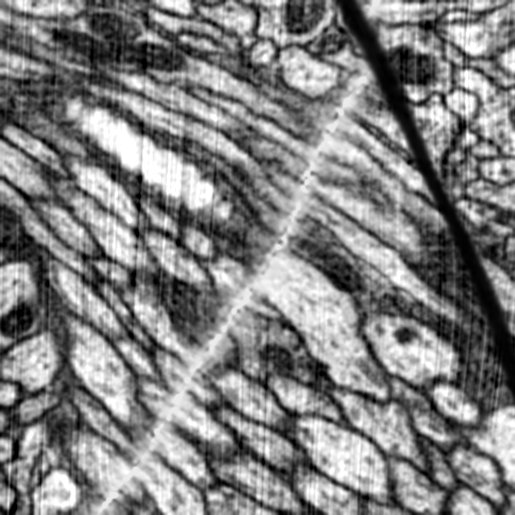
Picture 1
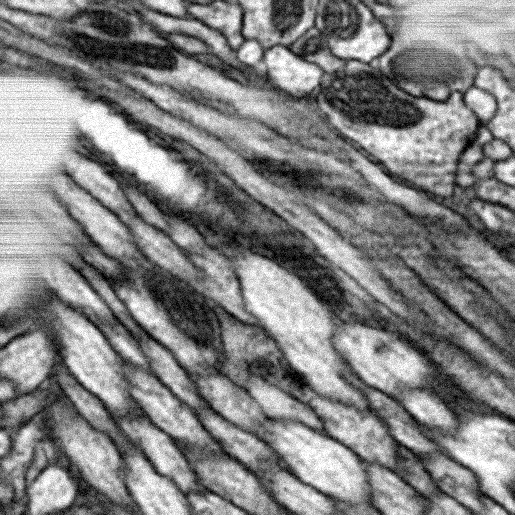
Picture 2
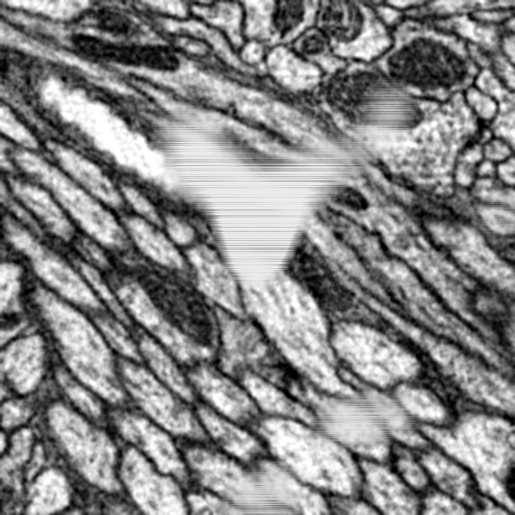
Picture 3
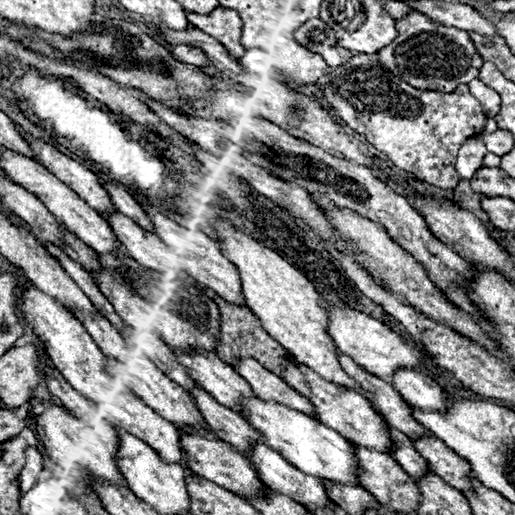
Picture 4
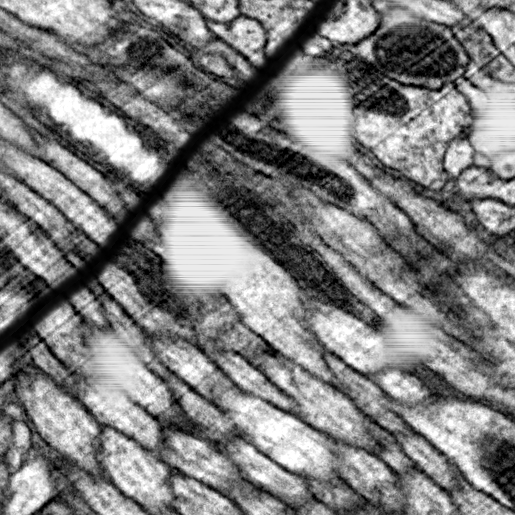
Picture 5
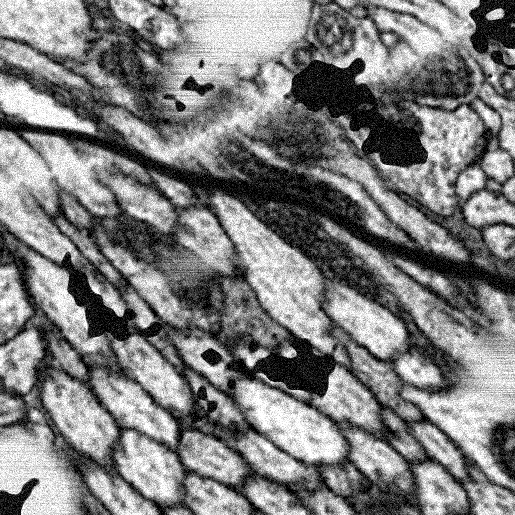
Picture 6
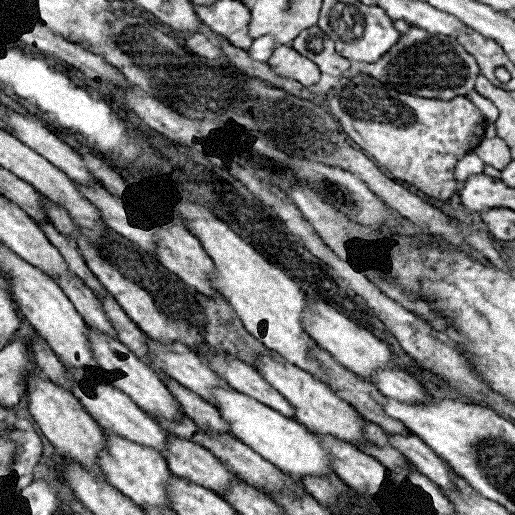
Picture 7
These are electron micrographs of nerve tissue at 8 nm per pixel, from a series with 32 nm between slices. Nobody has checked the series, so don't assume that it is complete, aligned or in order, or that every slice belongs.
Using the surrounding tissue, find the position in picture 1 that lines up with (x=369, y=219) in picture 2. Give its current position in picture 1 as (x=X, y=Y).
(x=387, y=208)

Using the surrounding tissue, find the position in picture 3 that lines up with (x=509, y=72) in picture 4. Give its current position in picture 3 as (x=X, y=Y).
(x=505, y=81)

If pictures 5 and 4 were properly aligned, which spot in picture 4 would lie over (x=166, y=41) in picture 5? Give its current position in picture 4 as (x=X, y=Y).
(x=148, y=35)

